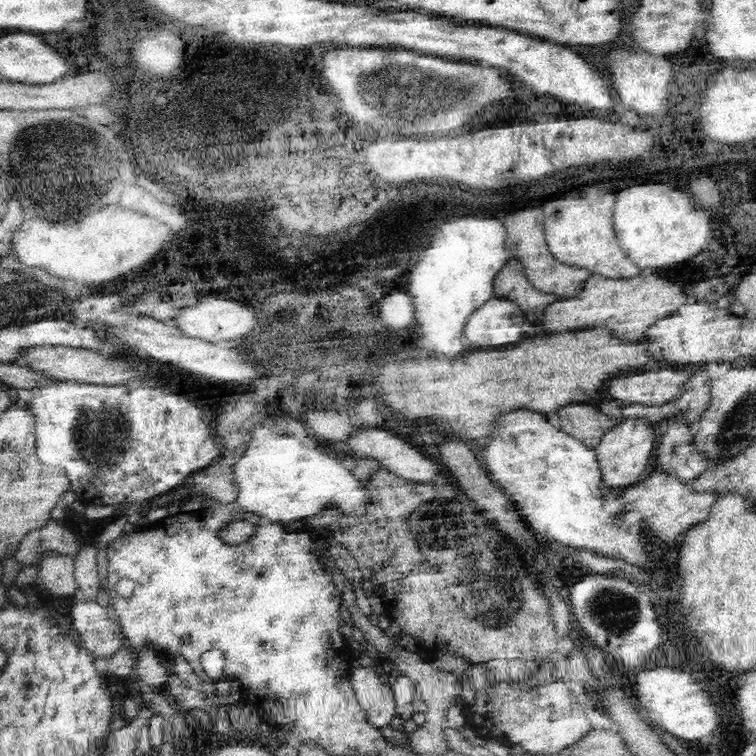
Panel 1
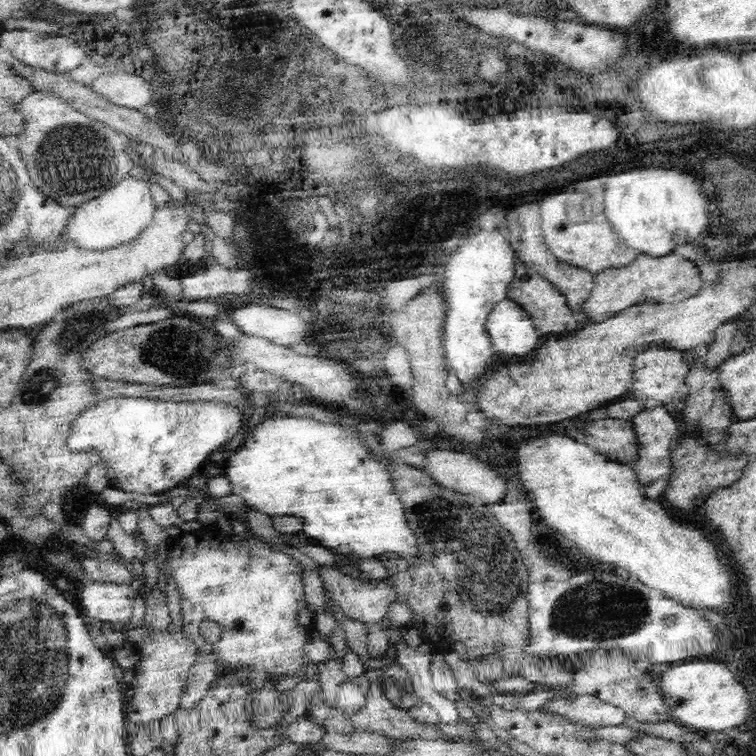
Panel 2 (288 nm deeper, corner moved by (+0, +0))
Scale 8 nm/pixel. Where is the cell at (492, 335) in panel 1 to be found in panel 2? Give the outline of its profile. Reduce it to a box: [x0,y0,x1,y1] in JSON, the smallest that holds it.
[484,298,544,356]

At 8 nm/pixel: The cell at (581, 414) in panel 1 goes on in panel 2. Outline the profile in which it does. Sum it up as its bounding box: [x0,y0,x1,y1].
[584,418,636,464]

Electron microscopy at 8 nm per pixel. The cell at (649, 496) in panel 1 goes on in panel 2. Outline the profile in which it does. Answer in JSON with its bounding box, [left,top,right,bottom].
[664,436,750,512]

